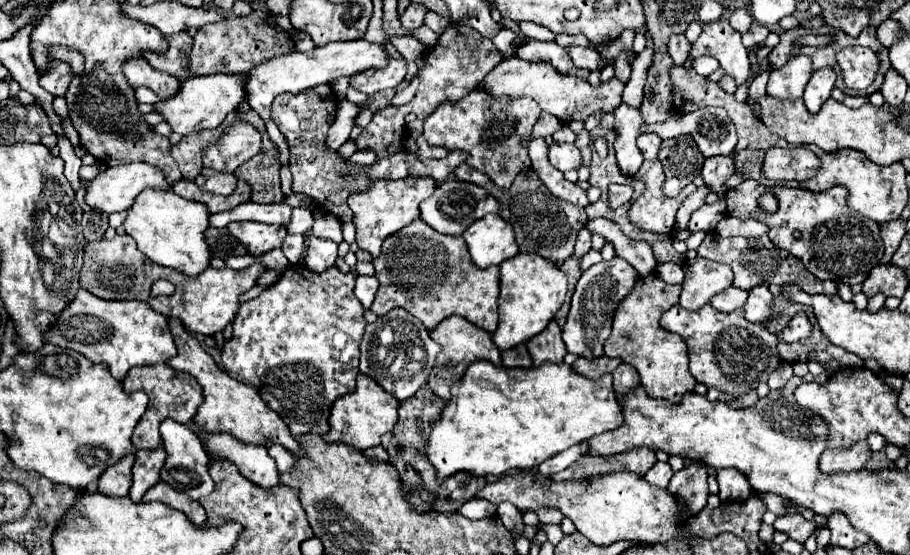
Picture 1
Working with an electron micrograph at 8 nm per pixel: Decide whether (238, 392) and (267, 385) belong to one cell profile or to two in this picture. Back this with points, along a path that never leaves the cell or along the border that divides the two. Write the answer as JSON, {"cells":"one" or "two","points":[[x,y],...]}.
{"cells":"two","points":[[223,369],[233,378],[242,380],[244,383],[255,387],[260,397],[268,404],[268,407],[272,411],[276,411],[284,421]]}

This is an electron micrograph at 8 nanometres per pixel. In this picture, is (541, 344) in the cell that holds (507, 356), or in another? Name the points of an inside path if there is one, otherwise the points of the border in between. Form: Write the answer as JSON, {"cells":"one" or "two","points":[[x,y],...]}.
{"cells":"two","points":[[525,343],[526,347],[528,348],[528,351],[530,352],[533,361],[533,366]]}

